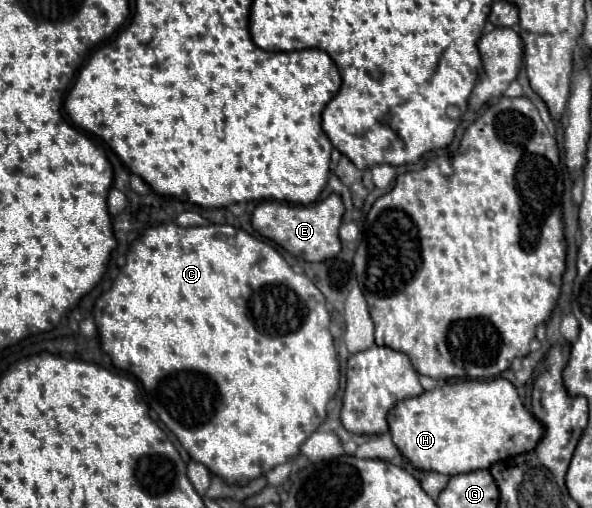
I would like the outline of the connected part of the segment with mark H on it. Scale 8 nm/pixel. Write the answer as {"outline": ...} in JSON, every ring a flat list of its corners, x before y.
{"outline":[[507,379,489,381,459,381,445,383,419,397,409,397,397,403,389,413,389,431,399,451,411,461,415,469,437,471,445,475,459,475,477,469,489,469,493,463,521,453,529,453,543,437,543,423,521,403,517,389]]}

